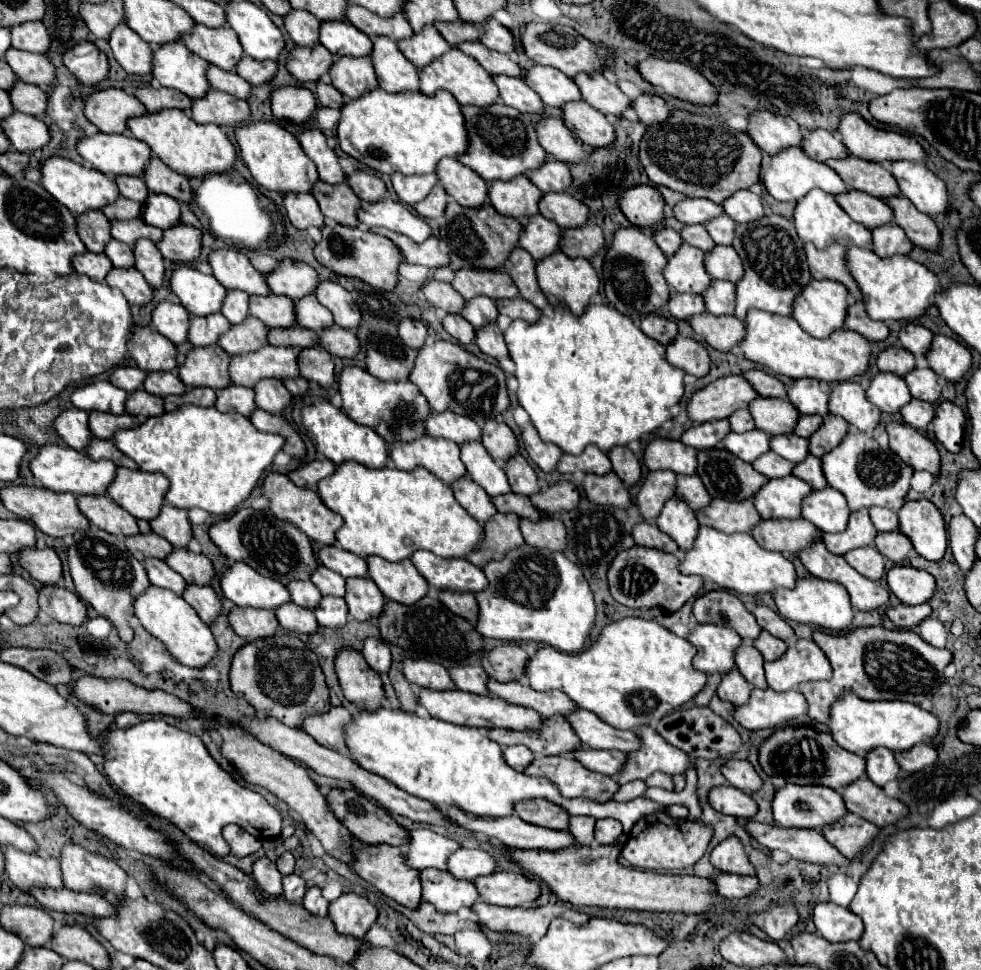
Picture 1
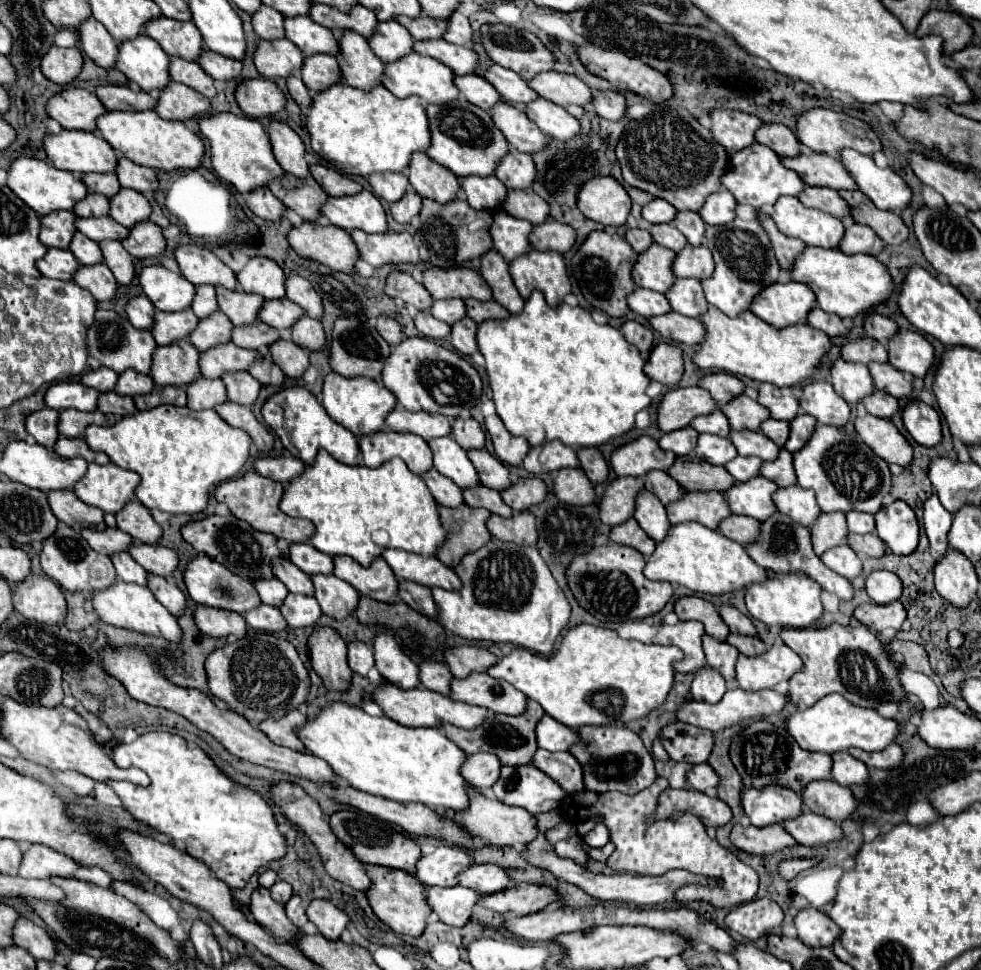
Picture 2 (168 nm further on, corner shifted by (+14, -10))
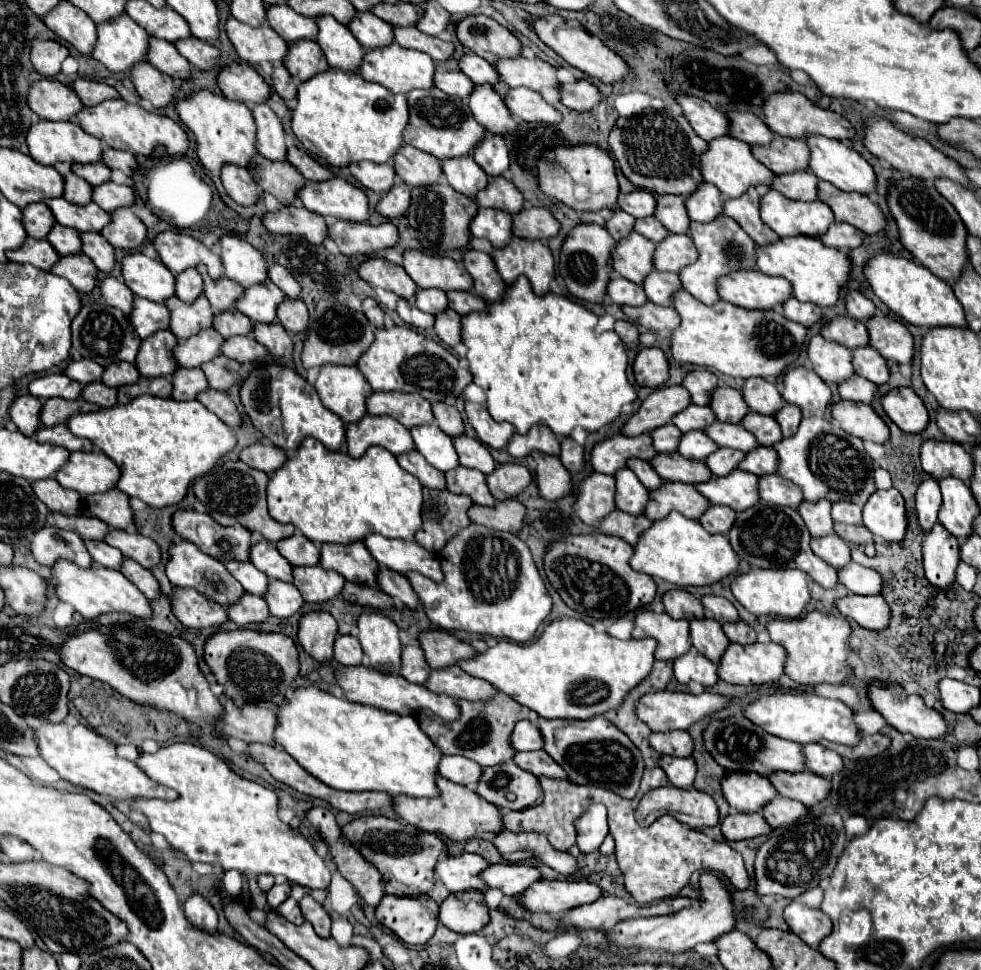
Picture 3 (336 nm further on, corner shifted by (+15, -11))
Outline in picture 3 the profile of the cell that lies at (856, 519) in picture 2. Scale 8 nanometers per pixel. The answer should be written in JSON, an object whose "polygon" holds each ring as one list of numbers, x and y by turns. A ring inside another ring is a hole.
{"polygon":[[833,503,831,507,833,521,861,525,861,507,855,503]]}

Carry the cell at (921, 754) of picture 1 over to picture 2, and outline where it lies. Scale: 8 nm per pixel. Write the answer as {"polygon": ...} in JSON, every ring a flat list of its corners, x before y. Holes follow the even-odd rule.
{"polygon":[[890,744,886,750,870,752,870,754,866,754,864,750,854,750,854,748,850,748,848,752,854,758,866,762,868,768,878,768,878,770,894,770,902,764,902,758,904,758,904,752,898,744]]}

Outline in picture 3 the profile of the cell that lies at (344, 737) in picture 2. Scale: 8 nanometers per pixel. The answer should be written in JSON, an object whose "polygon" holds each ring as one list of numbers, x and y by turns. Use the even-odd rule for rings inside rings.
{"polygon":[[297,687,293,697,277,705,277,725,275,725,275,745,289,753,305,771,321,779,321,783,341,789,341,791,385,791,389,795,409,795,409,797,437,797,439,789,435,785,435,773,441,753,431,743,431,739,421,731,419,723,411,715,399,715,385,709,357,705,317,687]]}

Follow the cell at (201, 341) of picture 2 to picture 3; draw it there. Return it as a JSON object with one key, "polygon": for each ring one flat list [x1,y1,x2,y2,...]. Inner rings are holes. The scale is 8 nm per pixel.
{"polygon":[[205,295,197,297,193,303,185,303,173,297,165,301,165,307,169,307,171,313,169,331,173,331,173,335,177,335,179,341,213,325,213,311]]}

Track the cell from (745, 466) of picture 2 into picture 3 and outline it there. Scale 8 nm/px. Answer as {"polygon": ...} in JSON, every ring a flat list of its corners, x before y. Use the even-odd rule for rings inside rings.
{"polygon":[[719,447,719,451,715,451,713,455,709,455,709,459,705,459,705,465,709,467,709,471,711,471,713,475,723,477,723,475,731,473,743,457,745,457,743,451]]}

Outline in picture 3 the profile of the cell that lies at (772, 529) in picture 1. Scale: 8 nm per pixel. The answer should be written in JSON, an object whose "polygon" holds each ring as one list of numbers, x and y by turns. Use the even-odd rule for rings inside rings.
{"polygon":[[709,505,709,511,701,515,701,525,709,533,727,533,735,521,735,511,725,505]]}

